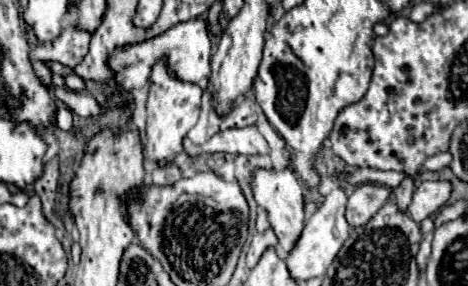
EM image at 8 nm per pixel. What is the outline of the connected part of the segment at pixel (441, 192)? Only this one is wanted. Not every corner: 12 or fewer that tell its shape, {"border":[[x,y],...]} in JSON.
{"border":[[423,181],[409,205],[421,223],[451,195],[451,181]]}

